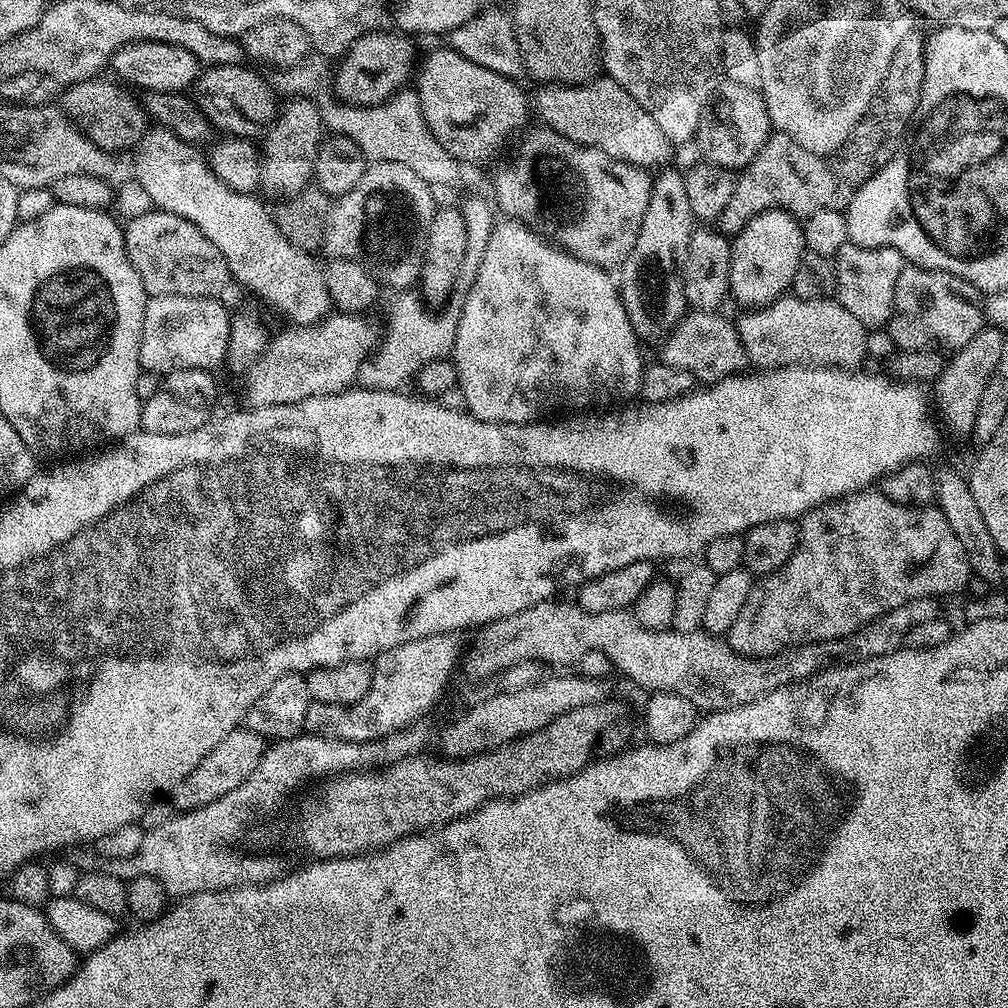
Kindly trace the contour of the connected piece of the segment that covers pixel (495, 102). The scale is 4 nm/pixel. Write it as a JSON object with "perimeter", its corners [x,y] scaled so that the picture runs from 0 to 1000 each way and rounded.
{"perimeter":[[[447,46],[435,49],[422,63],[420,61],[416,75],[411,88],[417,96],[418,111],[431,136],[452,160],[479,164],[480,159],[490,158],[500,142],[521,126],[524,111],[526,115],[525,92],[523,95],[511,78],[464,61]]]}

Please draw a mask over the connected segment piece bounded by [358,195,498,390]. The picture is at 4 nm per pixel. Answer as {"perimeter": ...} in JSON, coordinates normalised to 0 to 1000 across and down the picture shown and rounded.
{"perimeter":[[[461,193],[458,200],[460,202],[455,203],[455,208],[458,216],[462,216],[462,256],[452,277],[451,289],[444,295],[443,302],[436,308],[430,308],[412,293],[409,295],[410,291],[405,288],[386,293],[389,295],[385,298],[385,322],[379,325],[375,348],[359,359],[356,384],[367,387],[400,386],[401,380],[404,377],[406,380],[417,365],[423,363],[423,359],[439,357],[447,350],[456,318],[456,305],[460,303],[460,291],[466,288],[466,284],[470,284],[470,276],[474,276],[474,264],[482,252],[488,228],[494,221],[493,207],[485,195]]]}

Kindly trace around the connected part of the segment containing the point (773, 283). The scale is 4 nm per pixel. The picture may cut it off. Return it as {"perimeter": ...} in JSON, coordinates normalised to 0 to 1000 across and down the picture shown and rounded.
{"perimeter":[[[765,206],[748,216],[726,238],[726,259],[724,260],[725,297],[738,302],[739,307],[758,306],[773,298],[785,287],[788,268],[799,252],[798,228],[791,215]]]}

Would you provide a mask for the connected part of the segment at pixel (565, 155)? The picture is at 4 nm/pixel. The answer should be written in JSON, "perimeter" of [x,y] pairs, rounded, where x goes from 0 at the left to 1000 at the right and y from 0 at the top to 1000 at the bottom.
{"perimeter":[[[535,126],[529,131],[521,130],[515,136],[517,139],[512,147],[512,160],[498,164],[490,171],[491,205],[501,215],[511,215],[525,226],[531,226],[537,234],[547,238],[566,254],[604,268],[618,263],[625,248],[629,248],[629,240],[633,240],[637,216],[641,212],[641,204],[645,204],[648,176],[644,168],[605,157],[605,153],[592,147],[570,143],[546,126]]]}

